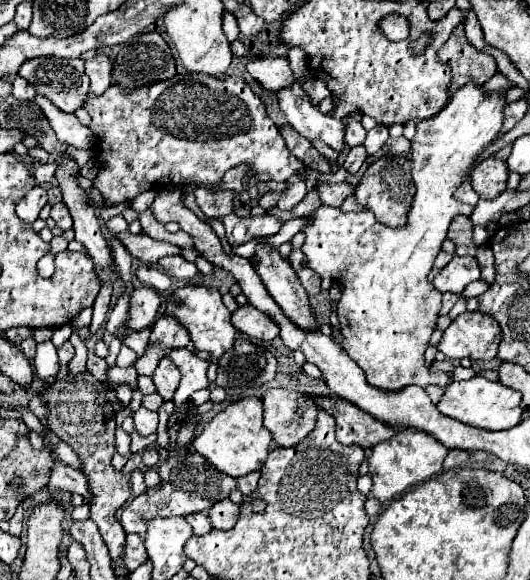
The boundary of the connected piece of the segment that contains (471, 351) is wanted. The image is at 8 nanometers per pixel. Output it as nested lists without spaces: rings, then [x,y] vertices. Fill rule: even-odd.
[[[481,312],[459,314],[439,340],[439,350],[449,360],[491,360],[497,356],[497,346],[501,342],[499,324]]]

